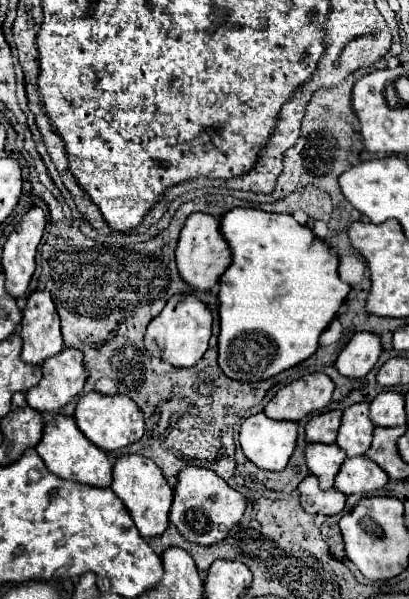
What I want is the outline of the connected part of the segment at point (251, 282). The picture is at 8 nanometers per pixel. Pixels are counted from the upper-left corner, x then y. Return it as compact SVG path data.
M234 207L220 219L232 263L220 277L220 335L218 365L236 381L262 381L308 359L318 349L318 337L336 317L350 287L338 277L338 257L310 231L286 213L266 213L252 207Z

